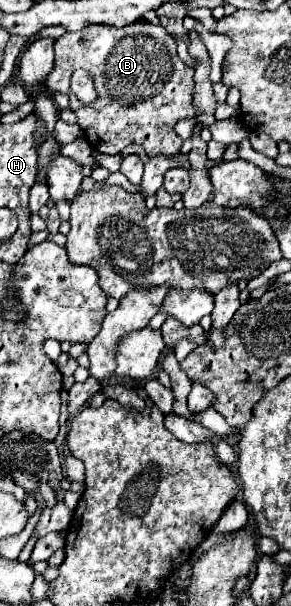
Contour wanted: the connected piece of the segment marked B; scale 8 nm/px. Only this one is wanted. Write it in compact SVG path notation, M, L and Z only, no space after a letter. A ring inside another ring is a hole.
M135 21L127 27L103 27L103 25L89 25L75 33L65 33L55 41L55 69L49 73L45 85L51 91L67 95L71 101L71 109L77 115L77 124L87 141L93 145L95 151L105 155L121 153L129 143L137 143L145 149L149 157L155 155L177 155L181 151L183 139L175 133L175 125L181 119L195 119L195 105L191 103L193 87L193 69L185 63L169 63L177 59L177 47L171 47L171 35L167 33L153 33L153 25L145 21ZM75 69L87 69L95 77L95 89L99 99L95 105L85 105L75 97L70 89L71 73Z

